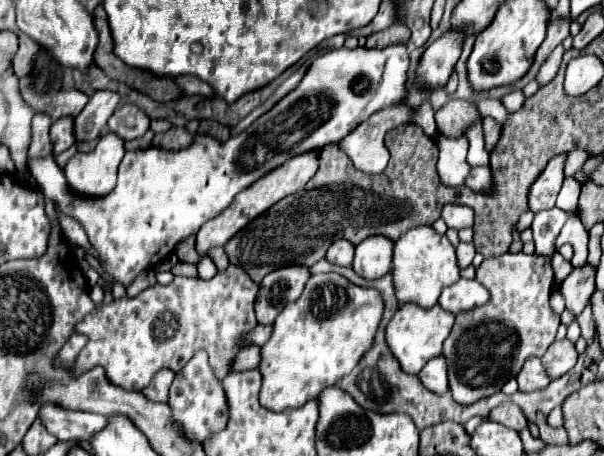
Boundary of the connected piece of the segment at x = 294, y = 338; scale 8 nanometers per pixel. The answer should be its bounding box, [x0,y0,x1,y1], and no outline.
[259,274,383,412]

